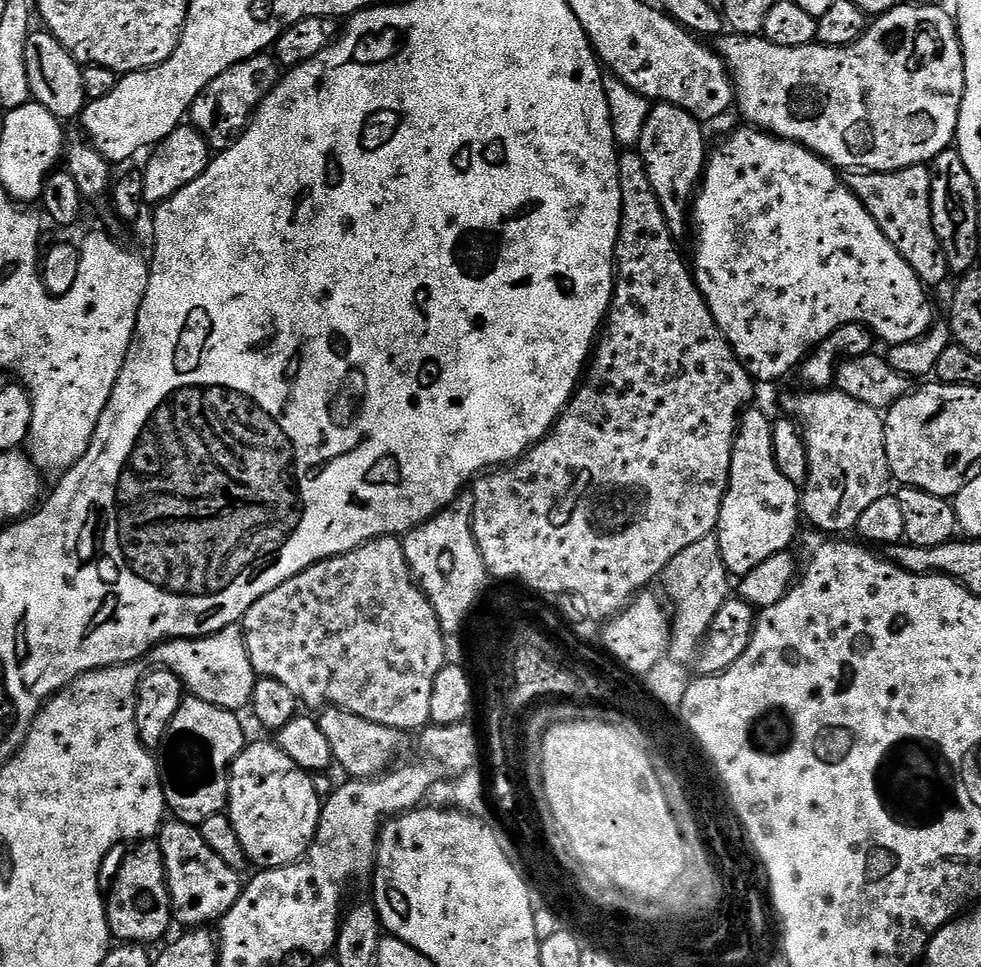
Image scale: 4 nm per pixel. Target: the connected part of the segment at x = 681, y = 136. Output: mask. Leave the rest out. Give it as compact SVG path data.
M652 104L650 114L646 118L646 127L642 129L642 138L638 145L640 157L646 162L646 174L650 174L650 186L654 186L654 194L658 194L658 202L662 202L662 210L666 214L666 222L672 235L683 237L684 231L690 228L690 213L700 181L704 178L706 151L704 152L704 132L701 121L696 120L685 108L673 104Z

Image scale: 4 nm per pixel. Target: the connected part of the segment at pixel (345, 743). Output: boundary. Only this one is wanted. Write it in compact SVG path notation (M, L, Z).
M325 707L319 713L318 719L322 734L326 734L330 741L333 761L337 765L341 764L348 771L349 777L358 780L371 780L373 776L389 771L406 740L405 733L396 728L366 722L366 718L358 718L358 714L350 714L341 708Z

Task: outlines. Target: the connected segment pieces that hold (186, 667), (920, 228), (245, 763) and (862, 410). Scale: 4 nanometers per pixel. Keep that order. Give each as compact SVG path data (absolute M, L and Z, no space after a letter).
M232 624L209 636L197 636L194 640L166 640L152 649L150 660L153 665L175 672L185 686L200 684L201 693L216 692L215 703L229 712L239 713L240 708L247 709L252 703L252 691L258 677L250 662L240 624Z
M915 164L897 172L869 172L848 170L844 182L855 196L870 210L874 222L882 226L882 234L894 242L898 254L910 262L921 282L926 286L940 284L949 279L946 252L941 246L931 218L932 173L923 164Z
M274 742L268 744L249 743L232 763L228 778L228 807L226 815L234 822L238 838L248 851L248 859L257 869L281 868L301 860L316 836L320 825L322 796L316 793L316 784L311 775L299 768Z
M804 390L801 396L788 396L784 400L784 404L789 408L791 415L798 421L808 445L808 480L802 485L802 512L808 520L816 528L828 532L824 534L848 534L844 532L852 532L855 529L858 518L862 518L863 512L873 504L878 502L878 498L889 495L890 488L888 484L893 483L892 471L890 470L890 462L886 458L886 434L884 433L884 416L877 409L866 406L866 402L858 402L858 398L850 398L850 394L842 394L838 390Z

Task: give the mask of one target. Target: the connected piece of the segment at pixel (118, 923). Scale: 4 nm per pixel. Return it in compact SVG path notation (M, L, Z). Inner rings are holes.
M140 842L135 845L133 852L124 856L120 864L120 873L116 876L116 889L106 896L108 905L108 929L112 931L113 937L120 942L135 942L145 946L152 946L155 940L160 940L168 932L168 927L173 927L174 917L172 915L172 898L168 889L168 879L164 869L164 859L159 843Z

